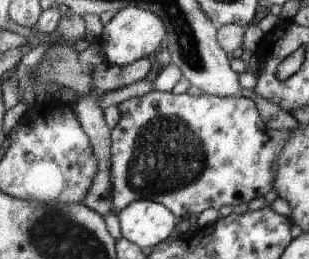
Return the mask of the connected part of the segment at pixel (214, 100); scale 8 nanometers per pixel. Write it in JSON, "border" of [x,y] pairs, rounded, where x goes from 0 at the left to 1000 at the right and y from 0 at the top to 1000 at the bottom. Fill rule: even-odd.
{"border":[[[482,351],[382,402],[392,463],[359,502],[359,703],[366,703],[366,822],[450,768],[531,788],[573,834],[650,826],[670,803],[709,811],[728,788],[803,788],[822,764],[883,734],[896,695],[896,618],[942,510],[867,498],[825,394],[799,375],[566,367],[553,351]]]}

